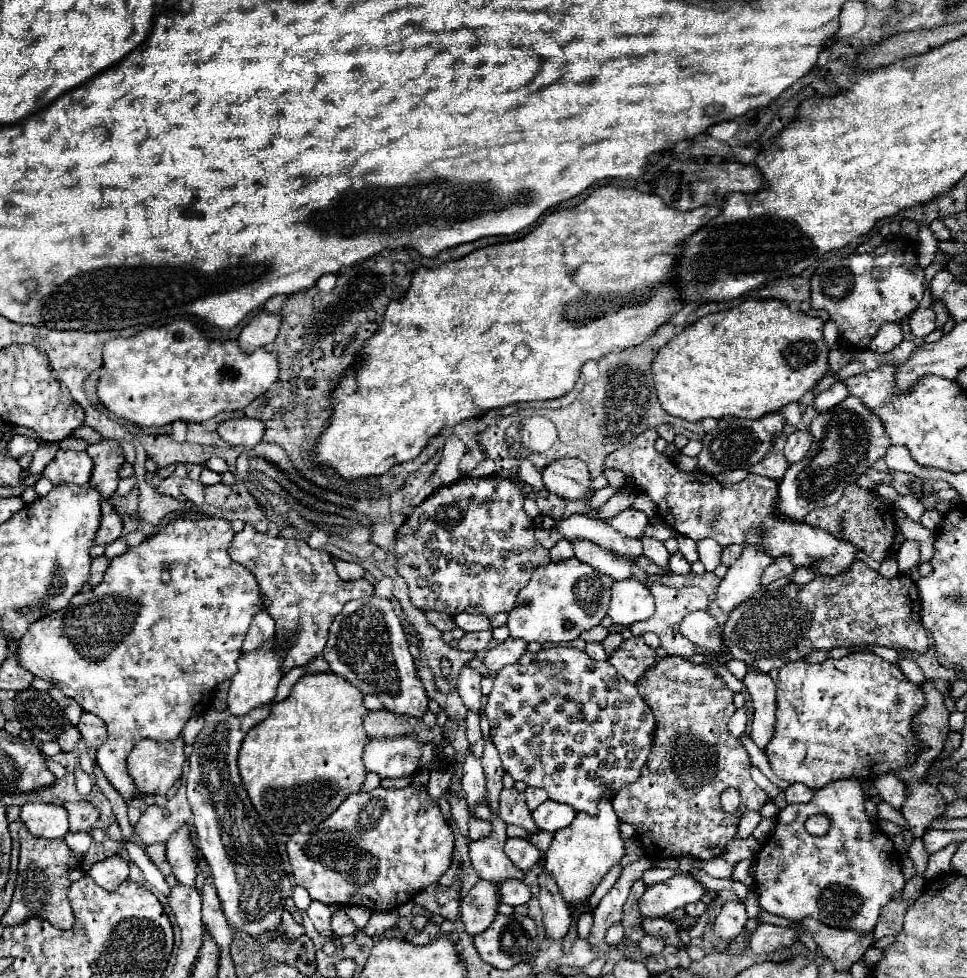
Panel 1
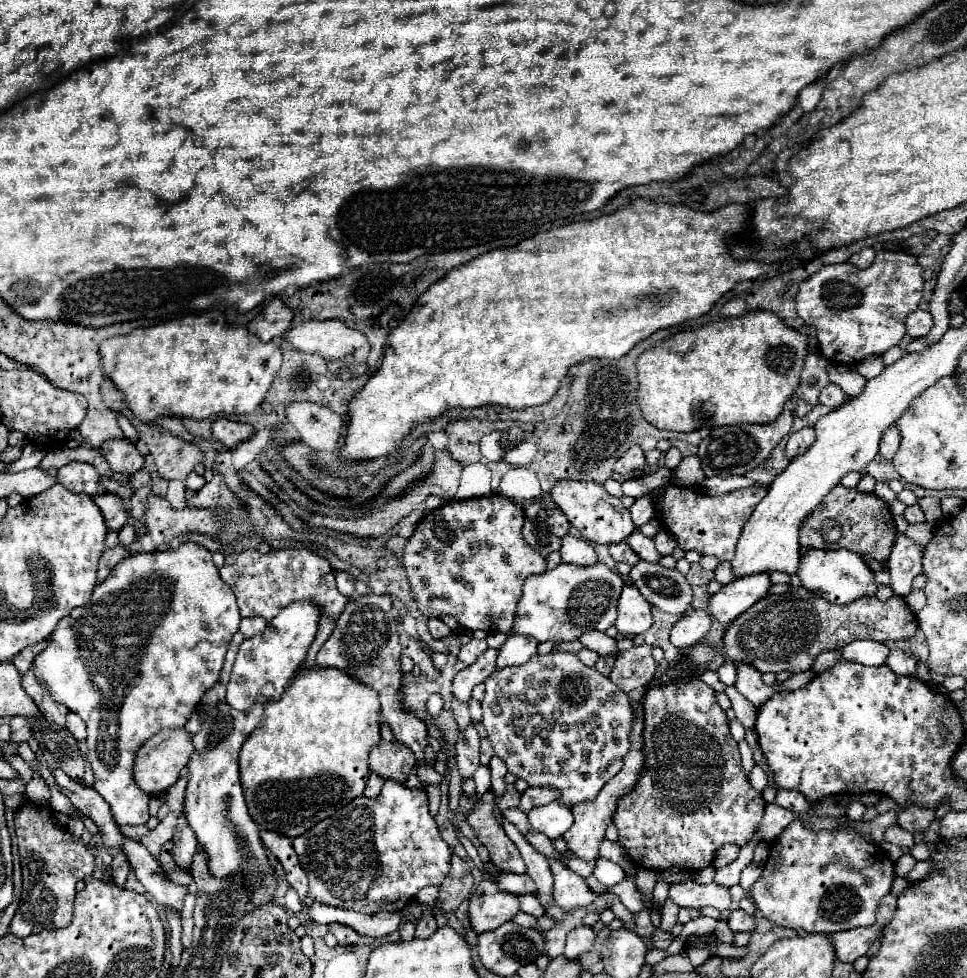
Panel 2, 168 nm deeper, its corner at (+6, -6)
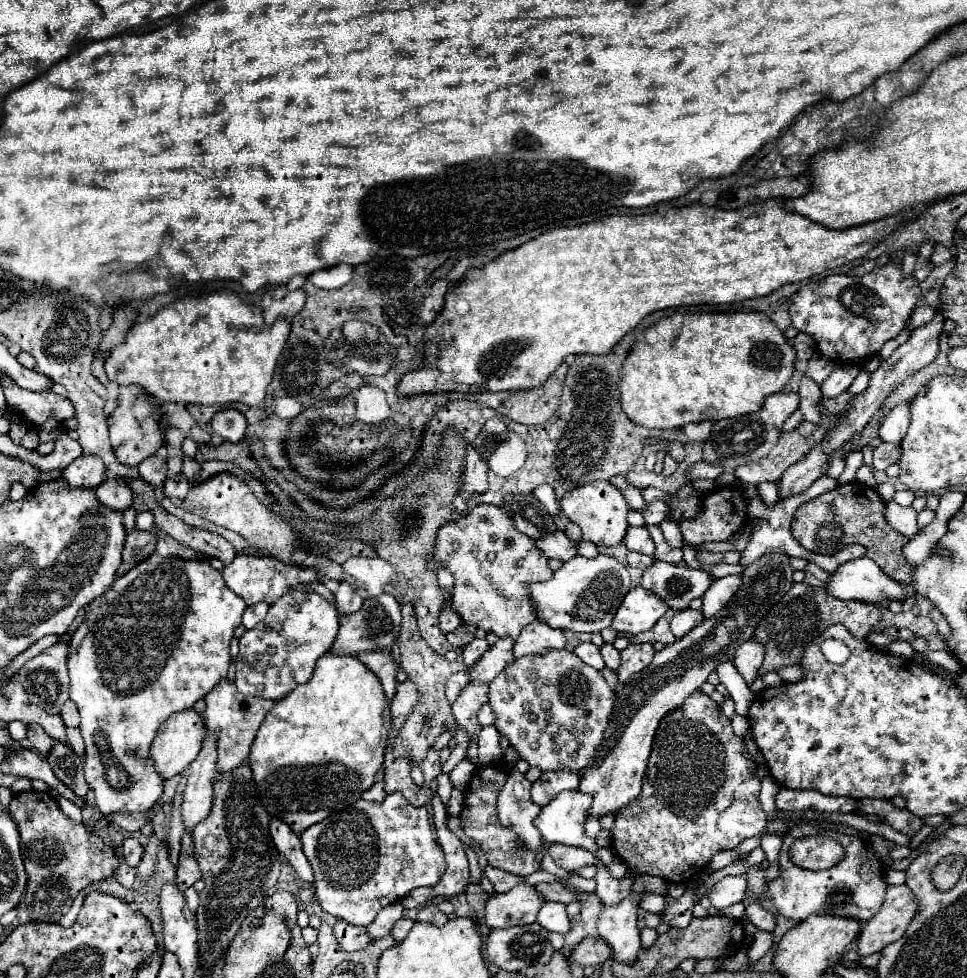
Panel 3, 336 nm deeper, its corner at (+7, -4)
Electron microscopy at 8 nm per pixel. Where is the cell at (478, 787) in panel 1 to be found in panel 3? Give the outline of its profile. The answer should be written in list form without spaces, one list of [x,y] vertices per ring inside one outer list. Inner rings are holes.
[[[470,682],[462,688],[458,700],[452,704],[454,718],[458,726],[462,726],[470,736],[474,736],[480,730],[478,724],[478,710],[488,702],[488,684],[486,682]]]

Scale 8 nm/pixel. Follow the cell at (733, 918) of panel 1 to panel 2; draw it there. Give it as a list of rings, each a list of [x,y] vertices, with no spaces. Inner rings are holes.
[[[741,908],[733,910],[727,918],[727,924],[733,932],[749,932],[749,930],[755,930],[755,920]]]

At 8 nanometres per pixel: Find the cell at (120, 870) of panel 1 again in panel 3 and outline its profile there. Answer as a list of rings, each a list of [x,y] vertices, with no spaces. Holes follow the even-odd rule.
[[[126,838],[124,840],[124,844],[122,844],[122,856],[124,856],[124,860],[130,866],[138,866],[142,854],[144,854],[144,848],[142,848],[142,844],[136,838]]]

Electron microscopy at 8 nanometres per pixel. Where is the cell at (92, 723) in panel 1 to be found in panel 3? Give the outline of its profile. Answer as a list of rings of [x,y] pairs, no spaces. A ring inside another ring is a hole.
[[[68,700],[68,702],[64,704],[64,708],[62,708],[60,716],[62,716],[62,720],[64,720],[64,724],[66,724],[66,726],[74,726],[74,728],[76,728],[76,726],[80,724],[80,714],[78,714],[76,704],[74,704],[72,700]]]

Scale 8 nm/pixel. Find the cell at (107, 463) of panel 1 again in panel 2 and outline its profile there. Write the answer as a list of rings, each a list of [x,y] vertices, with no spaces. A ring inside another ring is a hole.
[[[107,440],[105,444],[101,444],[99,452],[103,454],[103,458],[107,460],[107,464],[111,466],[113,472],[135,474],[137,470],[143,468],[145,458],[135,448],[135,444],[131,444],[127,440]]]

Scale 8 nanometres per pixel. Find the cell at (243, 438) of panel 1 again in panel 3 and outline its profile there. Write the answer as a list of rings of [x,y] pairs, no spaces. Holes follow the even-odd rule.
[[[224,408],[212,416],[212,430],[224,440],[240,442],[246,434],[246,418],[236,408]]]

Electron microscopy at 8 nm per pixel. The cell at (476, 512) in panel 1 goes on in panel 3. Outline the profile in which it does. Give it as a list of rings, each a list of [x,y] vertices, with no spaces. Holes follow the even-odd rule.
[[[480,504],[472,508],[464,520],[452,522],[440,528],[434,562],[442,568],[448,568],[454,576],[452,608],[464,618],[466,624],[480,626],[486,632],[494,632],[498,638],[504,638],[504,636],[518,638],[520,630],[536,620],[536,604],[532,602],[532,598],[528,598],[528,584],[546,582],[554,574],[548,566],[548,558],[544,558],[536,550],[532,538],[518,532],[512,518],[502,508],[490,506],[490,504]]]

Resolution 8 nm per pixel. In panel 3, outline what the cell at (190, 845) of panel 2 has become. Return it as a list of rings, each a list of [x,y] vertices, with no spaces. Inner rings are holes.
[[[208,742],[202,744],[198,758],[186,770],[186,790],[182,802],[182,816],[188,830],[192,830],[200,820],[210,814],[212,808],[212,774],[216,774],[216,746]]]

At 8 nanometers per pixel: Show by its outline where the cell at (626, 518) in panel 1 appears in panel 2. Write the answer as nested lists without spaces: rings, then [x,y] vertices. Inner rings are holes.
[[[559,480],[557,486],[551,488],[549,496],[553,502],[563,510],[571,526],[575,526],[583,538],[597,542],[597,544],[613,544],[613,542],[625,542],[629,534],[633,534],[635,524],[631,520],[629,510],[621,504],[619,498],[605,492],[605,488],[597,482],[585,482],[585,480]]]

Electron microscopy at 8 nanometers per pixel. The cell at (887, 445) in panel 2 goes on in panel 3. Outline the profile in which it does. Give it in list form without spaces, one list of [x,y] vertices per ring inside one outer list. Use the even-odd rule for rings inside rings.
[[[900,402],[884,416],[880,424],[882,442],[900,444],[908,426],[910,426],[910,402]]]

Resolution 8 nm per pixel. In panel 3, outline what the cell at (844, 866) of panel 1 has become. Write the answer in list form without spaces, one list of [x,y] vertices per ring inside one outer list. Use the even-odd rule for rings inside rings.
[[[804,826],[804,836],[808,834],[820,834],[820,836],[830,836],[838,842],[844,842],[846,858],[832,866],[830,870],[804,870],[798,868],[790,862],[788,850],[790,844],[794,842],[794,836],[788,834],[782,844],[780,852],[780,878],[772,880],[768,884],[768,892],[772,896],[772,902],[778,910],[780,916],[794,918],[794,920],[806,920],[810,914],[836,914],[836,916],[848,916],[848,918],[860,918],[860,920],[870,920],[882,906],[884,894],[888,884],[882,880],[882,864],[872,852],[872,846],[866,840],[860,840],[856,836],[846,836],[834,830],[822,830],[816,826]]]

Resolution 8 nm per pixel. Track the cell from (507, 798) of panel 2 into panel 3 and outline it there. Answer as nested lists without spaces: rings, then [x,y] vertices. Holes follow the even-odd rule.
[[[510,770],[508,780],[498,796],[498,816],[502,826],[514,830],[530,850],[540,850],[540,832],[534,826],[534,818],[540,814],[540,806],[530,796],[532,782],[526,774]]]

